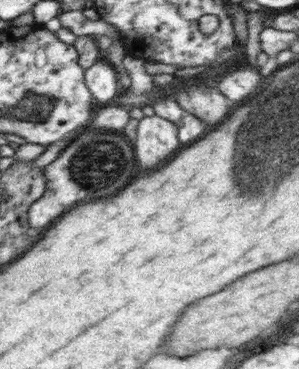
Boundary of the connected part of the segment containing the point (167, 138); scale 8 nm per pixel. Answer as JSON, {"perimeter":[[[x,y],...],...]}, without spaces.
{"perimeter":[[[149,116],[138,120],[135,130],[135,141],[133,150],[137,152],[137,164],[141,170],[155,170],[163,162],[167,162],[179,148],[177,136],[175,136],[175,126],[173,122],[160,118],[159,116]]]}

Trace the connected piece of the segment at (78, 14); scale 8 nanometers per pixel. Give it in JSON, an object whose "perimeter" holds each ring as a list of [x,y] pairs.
{"perimeter":[[[63,8],[57,18],[60,26],[67,28],[76,37],[105,35],[110,39],[114,36],[117,36],[119,39],[119,32],[115,30],[115,26],[111,26],[111,24],[107,24],[101,19],[89,20],[83,15],[82,9]]]}

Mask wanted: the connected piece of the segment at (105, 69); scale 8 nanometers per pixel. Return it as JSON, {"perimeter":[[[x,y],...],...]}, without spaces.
{"perimeter":[[[101,61],[84,70],[84,83],[99,108],[107,106],[120,91],[116,70]]]}

